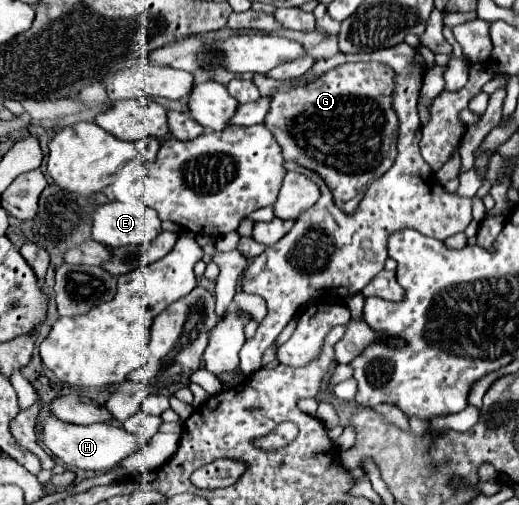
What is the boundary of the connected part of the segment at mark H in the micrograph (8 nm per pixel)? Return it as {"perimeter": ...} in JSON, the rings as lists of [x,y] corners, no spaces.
{"perimeter":[[[55,417],[45,421],[43,439],[45,439],[45,447],[57,459],[61,459],[65,465],[85,469],[85,471],[95,471],[95,473],[111,471],[111,469],[115,469],[115,465],[119,467],[123,459],[127,459],[135,451],[141,451],[149,445],[149,439],[127,433],[125,429],[111,425],[111,423],[93,423],[93,425],[85,427],[85,425],[65,423],[65,421],[59,421]]]}

